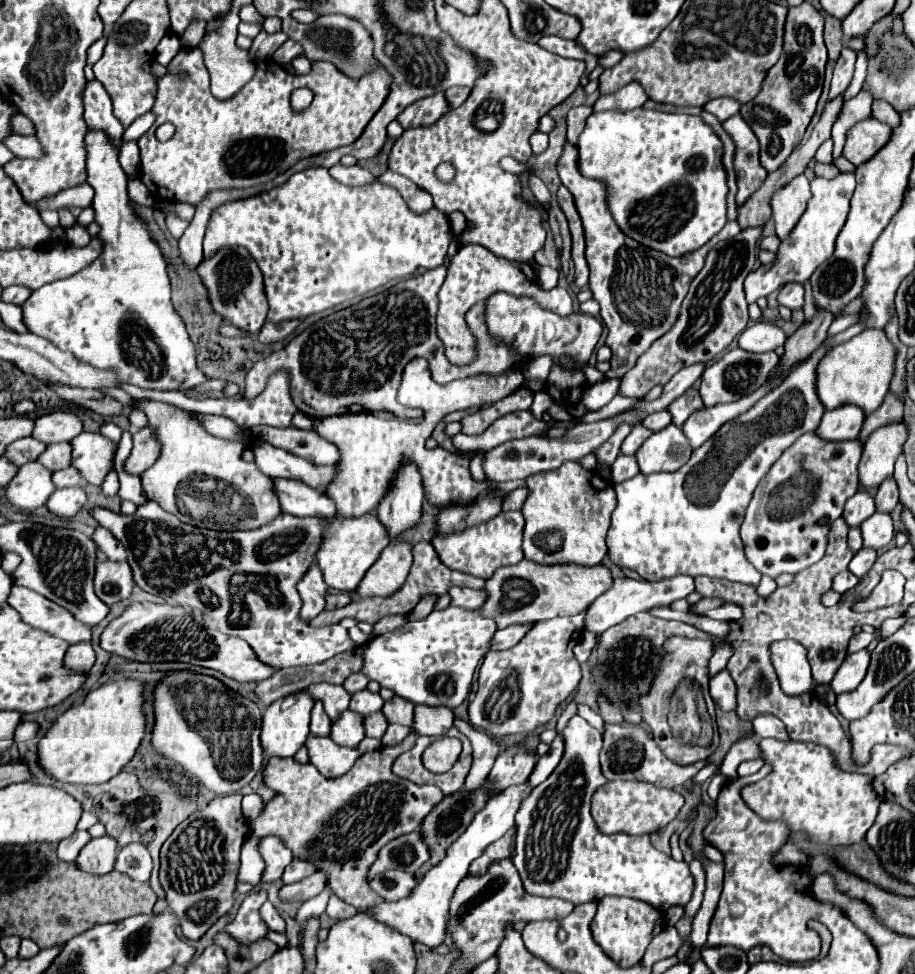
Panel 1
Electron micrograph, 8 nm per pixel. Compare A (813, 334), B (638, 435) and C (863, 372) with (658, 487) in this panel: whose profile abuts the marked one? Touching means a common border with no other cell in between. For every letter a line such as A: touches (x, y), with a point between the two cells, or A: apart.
A: touches (815, 351)
B: apart
C: touches (815, 383)

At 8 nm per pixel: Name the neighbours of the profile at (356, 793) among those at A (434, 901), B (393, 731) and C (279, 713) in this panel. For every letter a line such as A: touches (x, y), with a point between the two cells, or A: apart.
A: touches (373, 906)
B: touches (398, 743)
C: touches (281, 756)

